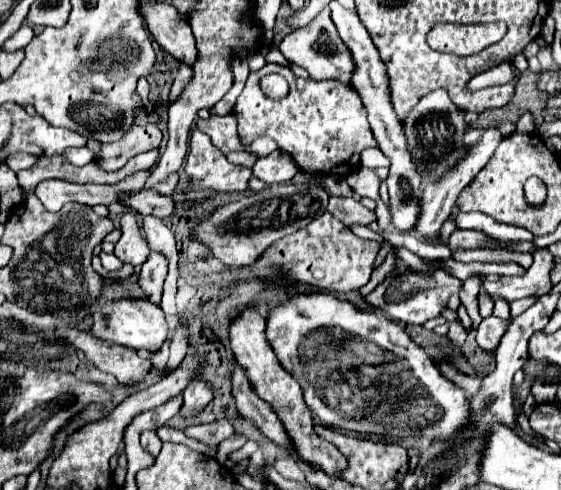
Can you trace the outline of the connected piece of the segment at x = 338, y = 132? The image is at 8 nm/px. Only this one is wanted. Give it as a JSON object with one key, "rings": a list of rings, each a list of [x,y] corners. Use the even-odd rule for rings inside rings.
{"rings":[[[266,64],[266,68],[260,72],[248,76],[246,86],[234,106],[234,114],[238,118],[238,134],[244,144],[250,144],[260,136],[270,136],[276,140],[280,150],[288,152],[304,172],[348,176],[354,160],[360,158],[364,148],[378,148],[378,142],[368,124],[366,108],[350,84],[298,78],[286,66],[278,64]],[[266,74],[282,74],[288,80],[290,92],[286,98],[272,100],[264,96],[260,78]],[[338,166],[348,166],[348,172],[334,172]]]}

